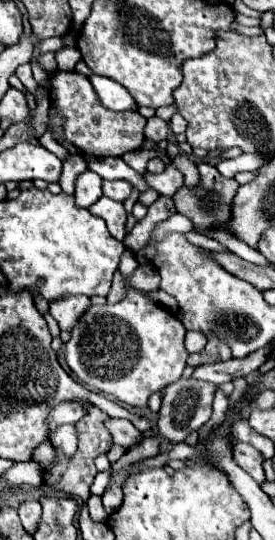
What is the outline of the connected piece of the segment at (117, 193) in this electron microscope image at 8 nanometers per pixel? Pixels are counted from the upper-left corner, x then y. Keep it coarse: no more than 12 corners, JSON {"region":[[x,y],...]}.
{"region":[[123,179],[105,181],[103,195],[115,201],[125,201],[131,185]]}

